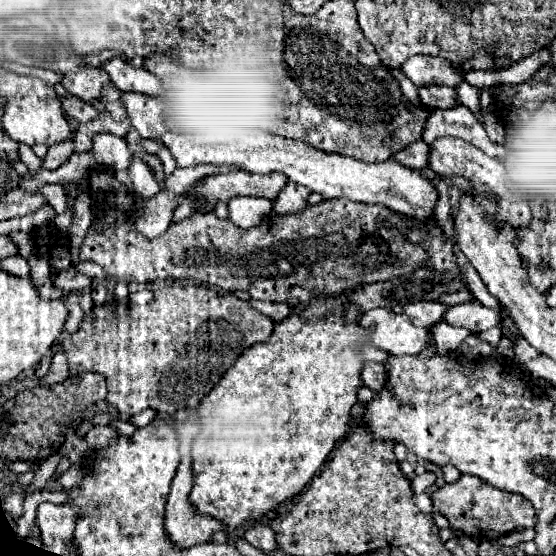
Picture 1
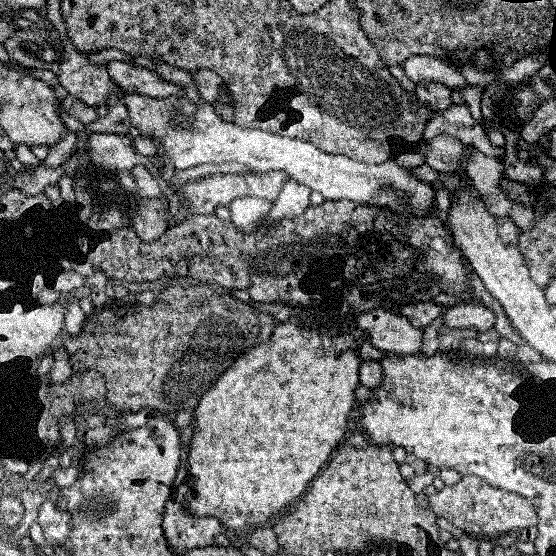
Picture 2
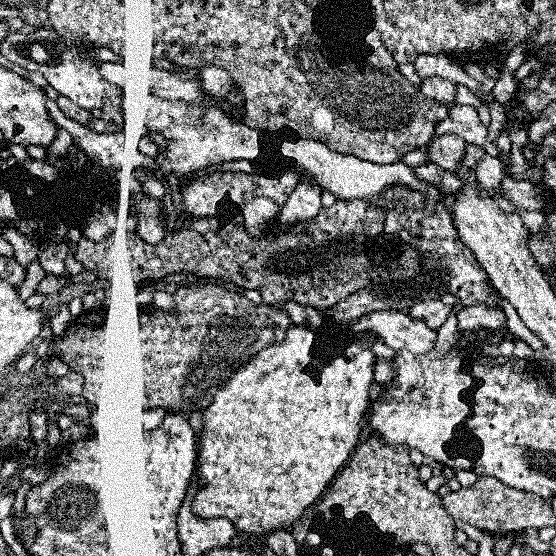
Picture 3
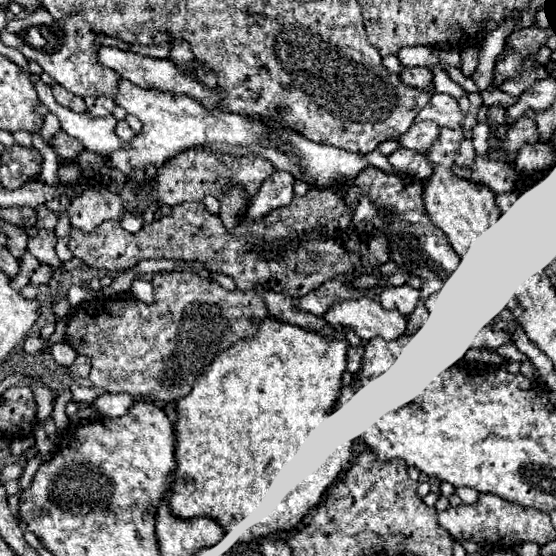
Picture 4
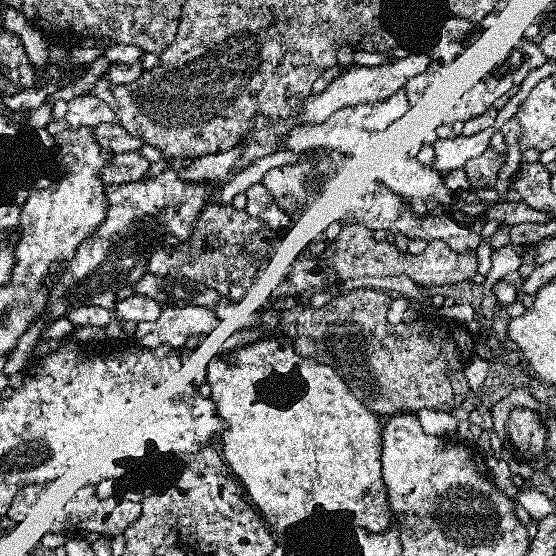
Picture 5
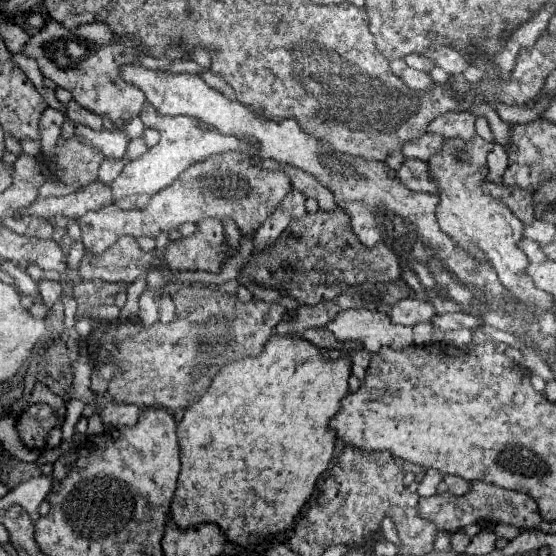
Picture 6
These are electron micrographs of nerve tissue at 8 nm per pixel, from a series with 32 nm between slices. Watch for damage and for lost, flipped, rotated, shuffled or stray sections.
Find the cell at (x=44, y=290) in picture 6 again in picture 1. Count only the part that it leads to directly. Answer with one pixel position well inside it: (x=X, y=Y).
(x=72, y=279)

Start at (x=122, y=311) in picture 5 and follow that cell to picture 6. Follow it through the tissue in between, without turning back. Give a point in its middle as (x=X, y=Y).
(x=410, y=312)

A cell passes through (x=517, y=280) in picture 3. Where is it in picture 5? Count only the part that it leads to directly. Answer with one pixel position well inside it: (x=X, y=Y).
(x=53, y=221)

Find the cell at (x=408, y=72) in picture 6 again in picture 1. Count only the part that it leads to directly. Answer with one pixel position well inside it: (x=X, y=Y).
(x=433, y=97)

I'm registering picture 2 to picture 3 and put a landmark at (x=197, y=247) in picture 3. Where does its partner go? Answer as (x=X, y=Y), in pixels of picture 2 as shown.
(x=189, y=247)

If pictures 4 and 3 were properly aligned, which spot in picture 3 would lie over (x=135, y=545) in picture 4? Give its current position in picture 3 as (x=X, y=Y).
(x=162, y=555)

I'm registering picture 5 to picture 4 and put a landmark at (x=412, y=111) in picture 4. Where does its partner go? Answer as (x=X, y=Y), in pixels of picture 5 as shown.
(x=121, y=112)

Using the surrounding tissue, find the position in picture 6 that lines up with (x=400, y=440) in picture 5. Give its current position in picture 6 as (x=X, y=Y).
(x=161, y=434)

